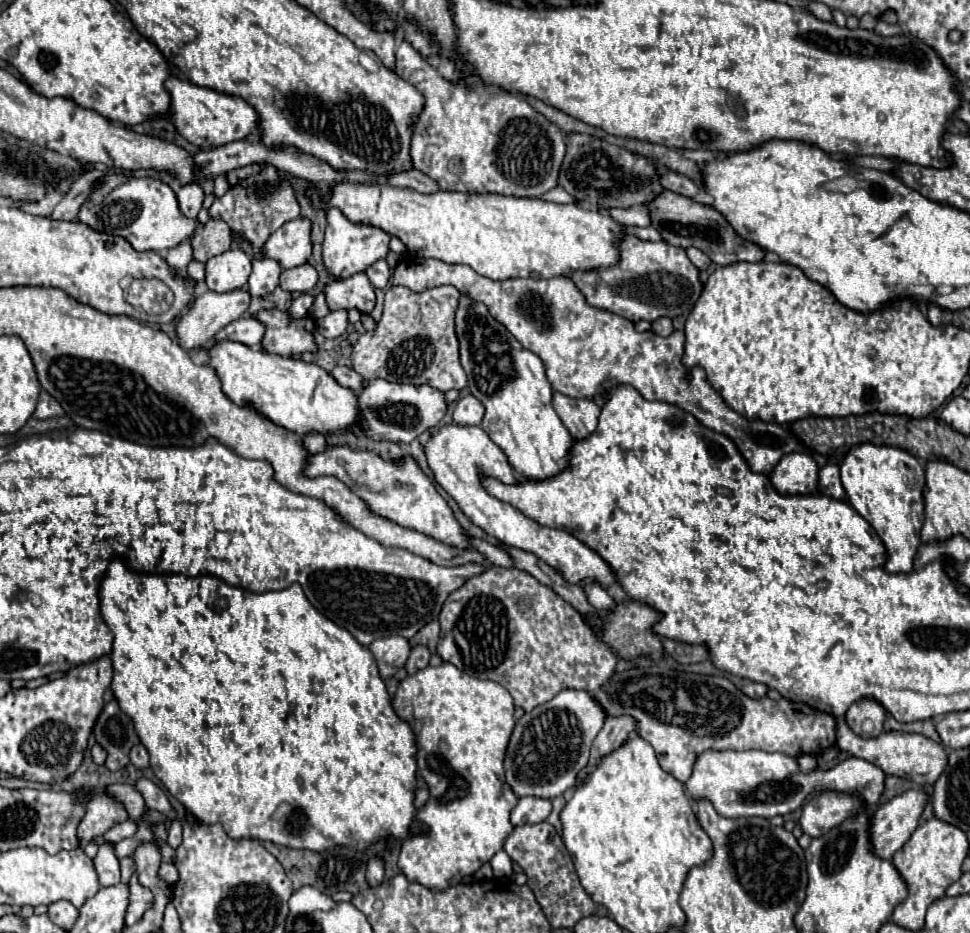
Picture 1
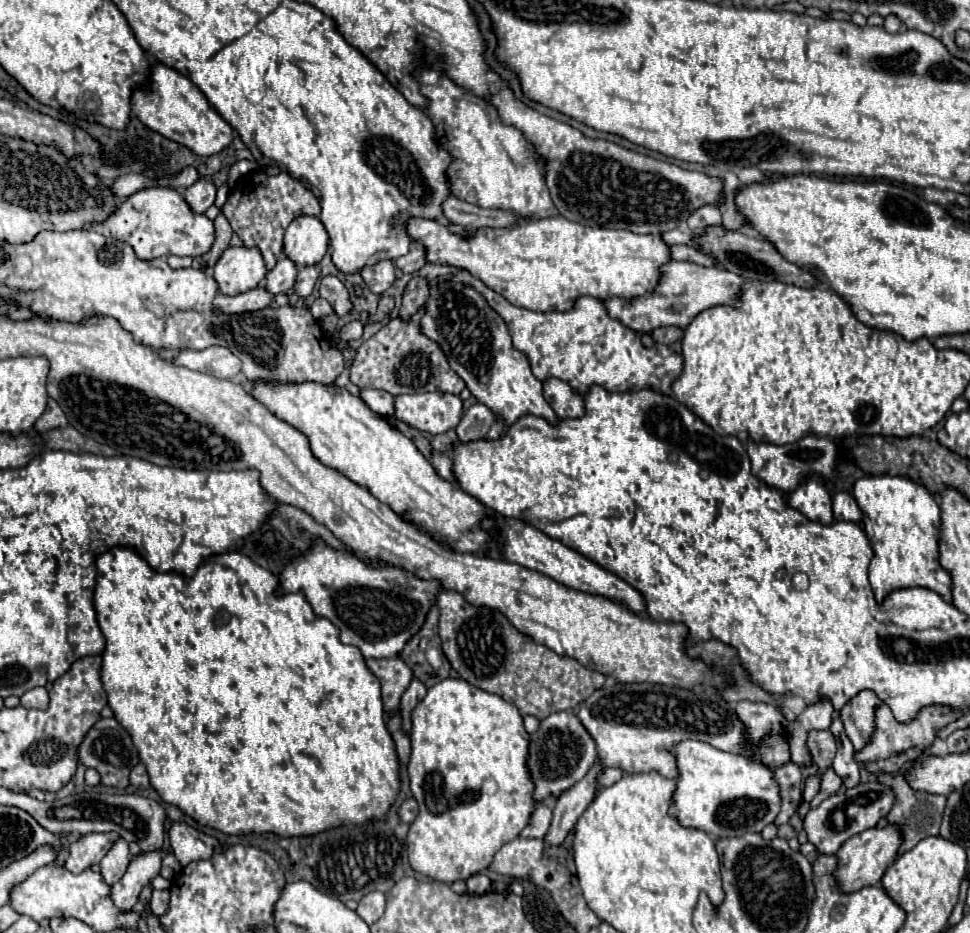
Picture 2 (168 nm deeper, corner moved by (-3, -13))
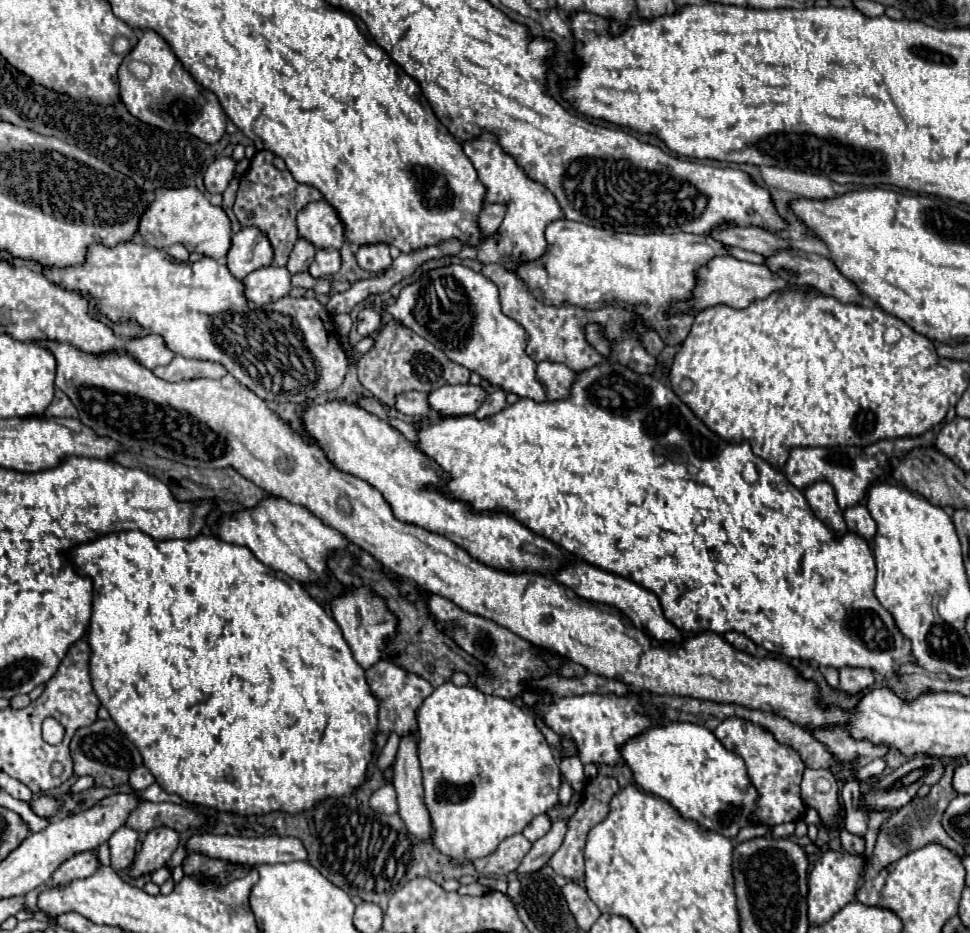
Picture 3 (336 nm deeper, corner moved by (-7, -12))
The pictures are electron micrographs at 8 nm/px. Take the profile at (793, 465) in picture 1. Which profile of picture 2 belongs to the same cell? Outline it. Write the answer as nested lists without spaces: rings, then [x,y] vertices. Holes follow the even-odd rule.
[[[810,476],[804,484],[800,484],[790,494],[790,504],[792,508],[804,512],[804,516],[808,516],[810,520],[822,524],[834,524],[832,496],[818,476]]]

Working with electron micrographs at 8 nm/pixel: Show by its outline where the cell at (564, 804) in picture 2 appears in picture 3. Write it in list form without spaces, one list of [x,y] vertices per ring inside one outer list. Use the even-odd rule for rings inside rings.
[[[568,819],[554,821],[552,829],[532,845],[530,853],[524,857],[524,861],[520,863],[516,873],[534,873],[542,865],[546,865],[550,861],[550,857],[560,849],[566,831],[568,831]]]

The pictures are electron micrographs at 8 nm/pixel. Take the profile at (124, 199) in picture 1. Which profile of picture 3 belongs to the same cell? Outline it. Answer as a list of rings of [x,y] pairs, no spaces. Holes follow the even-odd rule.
[[[180,187],[180,189],[156,189],[154,201],[146,207],[140,217],[138,235],[150,247],[166,249],[174,243],[182,243],[190,253],[200,253],[212,259],[224,259],[230,249],[230,221],[222,207],[214,207],[204,193],[196,187]]]

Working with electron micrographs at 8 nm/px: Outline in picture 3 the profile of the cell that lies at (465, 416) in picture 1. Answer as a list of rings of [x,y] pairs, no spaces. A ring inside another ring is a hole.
[[[498,389],[498,391],[490,393],[490,395],[484,399],[484,403],[482,403],[480,409],[474,413],[474,417],[476,417],[476,419],[486,419],[486,417],[492,417],[492,415],[500,413],[504,407],[506,407],[506,393]]]

